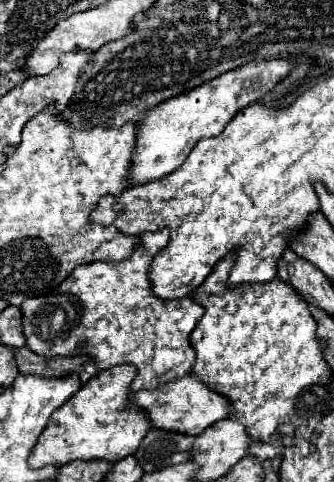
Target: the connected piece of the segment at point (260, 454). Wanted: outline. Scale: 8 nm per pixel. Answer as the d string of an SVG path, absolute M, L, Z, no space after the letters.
M254 443L250 447L250 455L258 457L258 459L274 459L282 453L284 453L284 447L276 447L276 445L270 445L270 443Z

